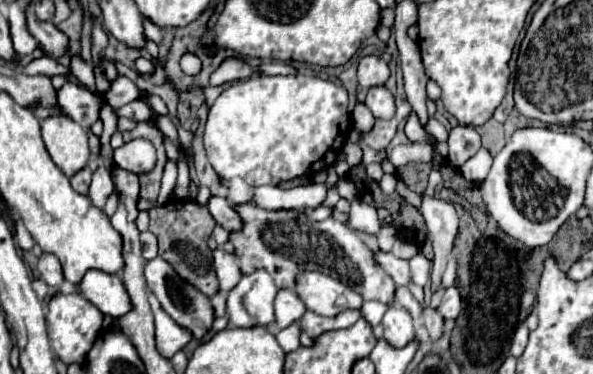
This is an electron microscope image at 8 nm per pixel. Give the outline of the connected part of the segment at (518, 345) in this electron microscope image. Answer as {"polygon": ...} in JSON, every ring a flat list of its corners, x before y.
{"polygon":[[522,323,520,327,518,327,518,331,516,331,516,335,514,335,514,341,512,341,512,355,514,357,520,357,522,355,522,351,526,349,526,343,528,343,528,327]]}

